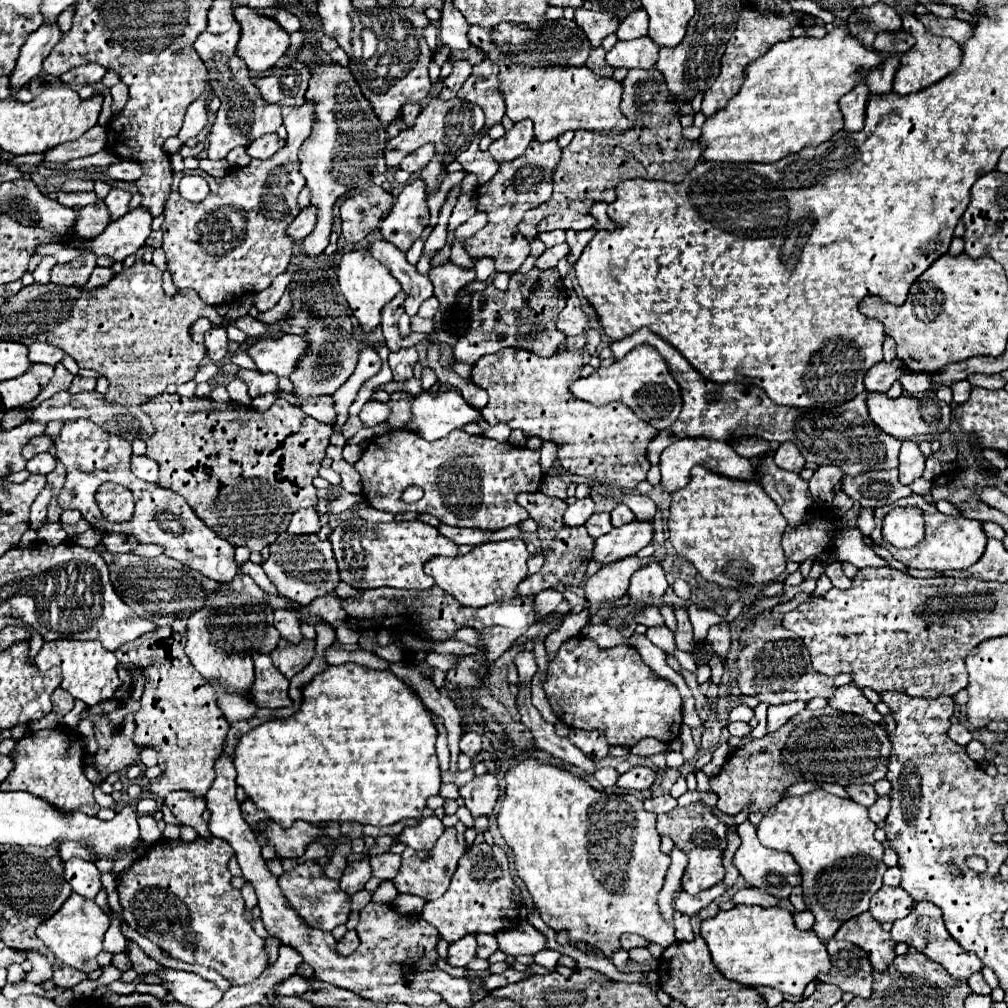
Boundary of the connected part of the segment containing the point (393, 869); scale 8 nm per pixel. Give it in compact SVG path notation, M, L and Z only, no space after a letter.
M387 852L378 854L378 856L370 856L370 866L376 878L380 880L394 880L398 868L402 862L401 855Z

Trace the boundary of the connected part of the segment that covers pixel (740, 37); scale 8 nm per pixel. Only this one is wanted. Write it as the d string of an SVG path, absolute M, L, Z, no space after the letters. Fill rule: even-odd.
M746 6L740 14L740 20L738 20L738 28L736 32L732 34L732 38L728 40L726 44L726 52L722 56L722 68L720 68L720 74L716 78L716 82L712 84L712 88L704 94L704 102L702 102L702 112L706 116L712 116L716 110L724 108L726 100L736 96L736 92L740 90L740 84L742 84L742 76L744 76L744 70L750 62L758 60L760 56L764 56L776 42L780 40L788 40L792 38L790 36L790 30L798 24L802 24L806 18L814 18L810 14L804 14L804 12L792 12L792 14L786 14L786 16L776 16L776 14L762 14L758 12L754 6Z

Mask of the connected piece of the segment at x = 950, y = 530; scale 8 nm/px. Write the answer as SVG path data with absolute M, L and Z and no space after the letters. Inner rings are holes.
M912 494L912 496L898 500L896 506L918 506L924 512L924 518L926 518L926 536L920 542L920 546L916 546L912 550L898 550L898 548L894 548L894 546L884 541L882 534L878 532L878 528L882 526L882 516L886 514L886 506L878 508L874 512L874 516L876 516L876 530L870 534L870 538L876 544L880 544L880 546L886 548L896 560L900 560L908 568L920 568L920 570L966 570L972 564L976 564L976 560L980 560L980 556L984 554L988 538L986 538L986 534L982 530L982 522L968 520L964 516L946 516L946 514L938 512L934 504L926 502L918 494Z

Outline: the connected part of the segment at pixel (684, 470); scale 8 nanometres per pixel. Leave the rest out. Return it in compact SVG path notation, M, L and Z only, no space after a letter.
M682 438L682 440L676 440L672 446L668 446L660 456L660 462L658 462L660 472L662 472L660 486L666 492L674 492L676 488L684 488L684 484L688 482L690 468L696 464L700 464L700 466L716 472L716 474L728 476L728 478L754 480L752 466L748 464L748 460L738 456L728 442L720 442L720 440L712 440L712 438Z

